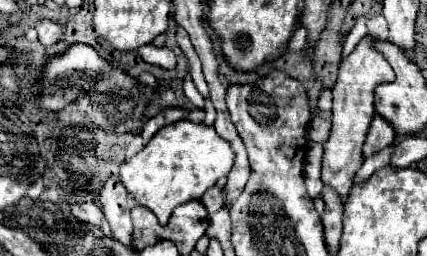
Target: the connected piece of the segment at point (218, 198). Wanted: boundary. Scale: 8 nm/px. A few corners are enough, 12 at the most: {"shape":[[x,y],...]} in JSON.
{"shape":[[211,189],[201,197],[209,215],[225,205],[221,189]]}

